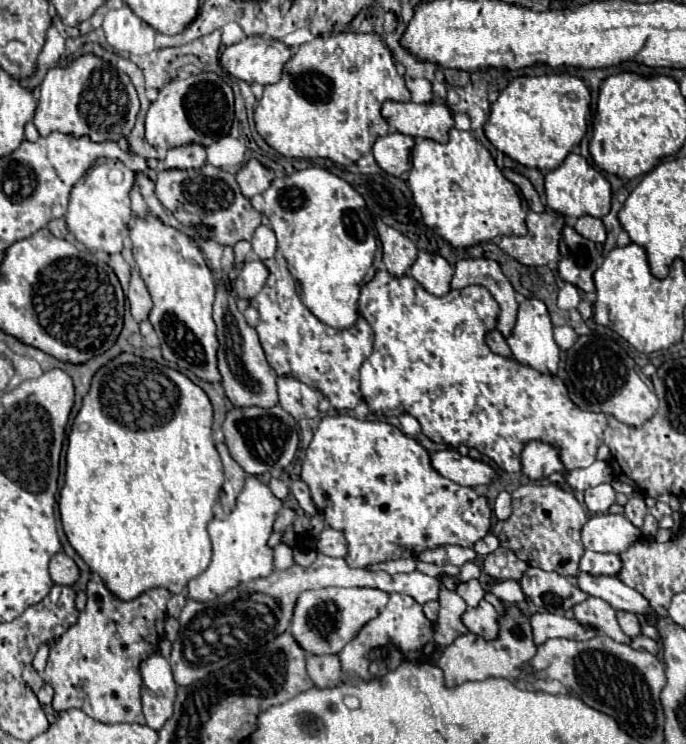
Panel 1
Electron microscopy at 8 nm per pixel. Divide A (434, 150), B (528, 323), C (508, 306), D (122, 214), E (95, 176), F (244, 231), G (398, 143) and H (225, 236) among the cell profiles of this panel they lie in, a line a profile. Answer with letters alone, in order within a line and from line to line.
A
B
C
D E
F H
G

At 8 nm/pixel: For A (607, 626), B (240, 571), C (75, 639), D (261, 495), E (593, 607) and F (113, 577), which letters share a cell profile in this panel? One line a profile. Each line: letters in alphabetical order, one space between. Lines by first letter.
A E
B D
C
F

